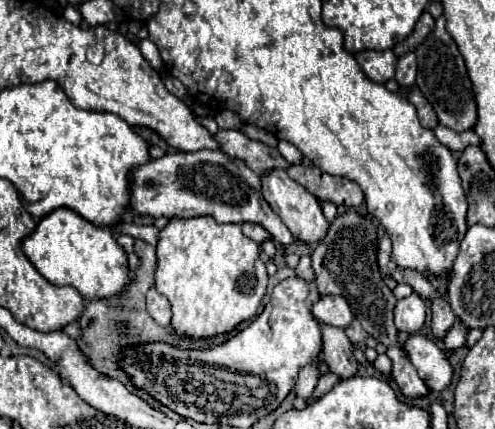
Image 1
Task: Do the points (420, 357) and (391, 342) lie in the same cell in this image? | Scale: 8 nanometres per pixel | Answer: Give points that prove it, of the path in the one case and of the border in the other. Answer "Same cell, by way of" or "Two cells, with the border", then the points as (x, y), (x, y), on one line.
Two cells, with the border (401, 342), (411, 364), (416, 368), (417, 374), (430, 391)

